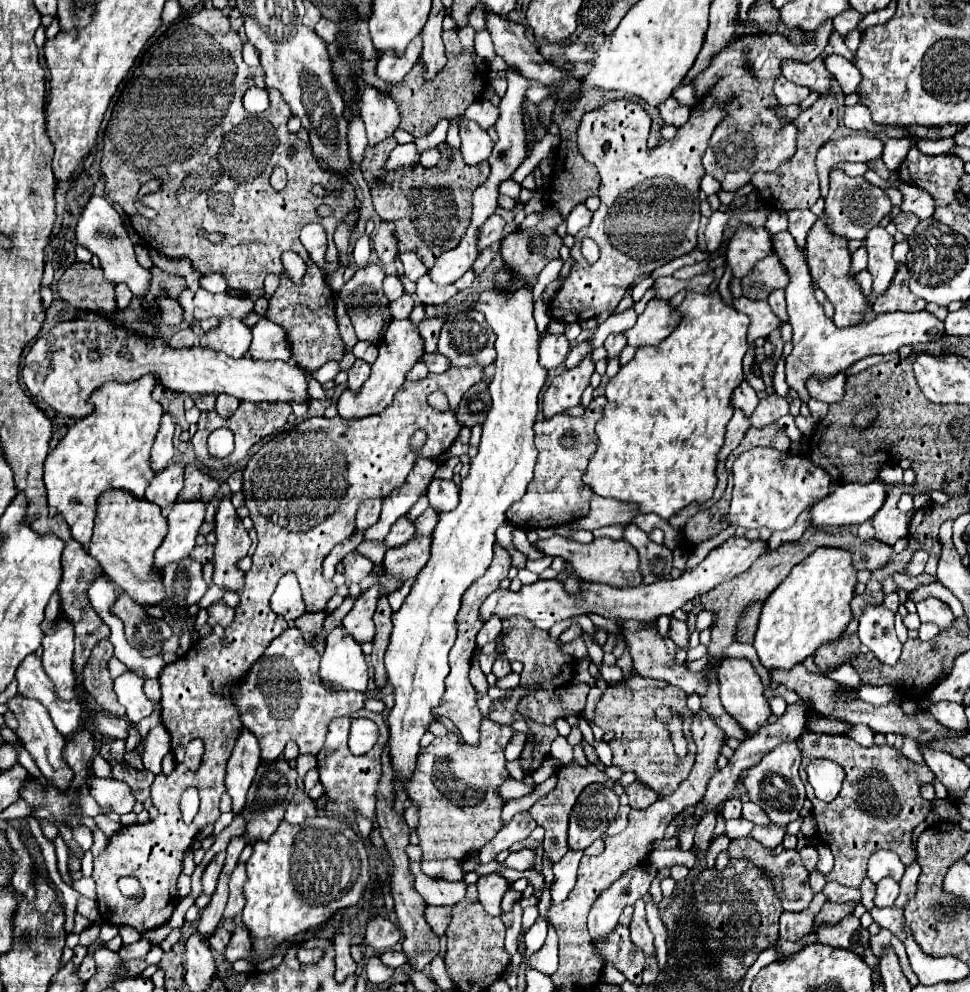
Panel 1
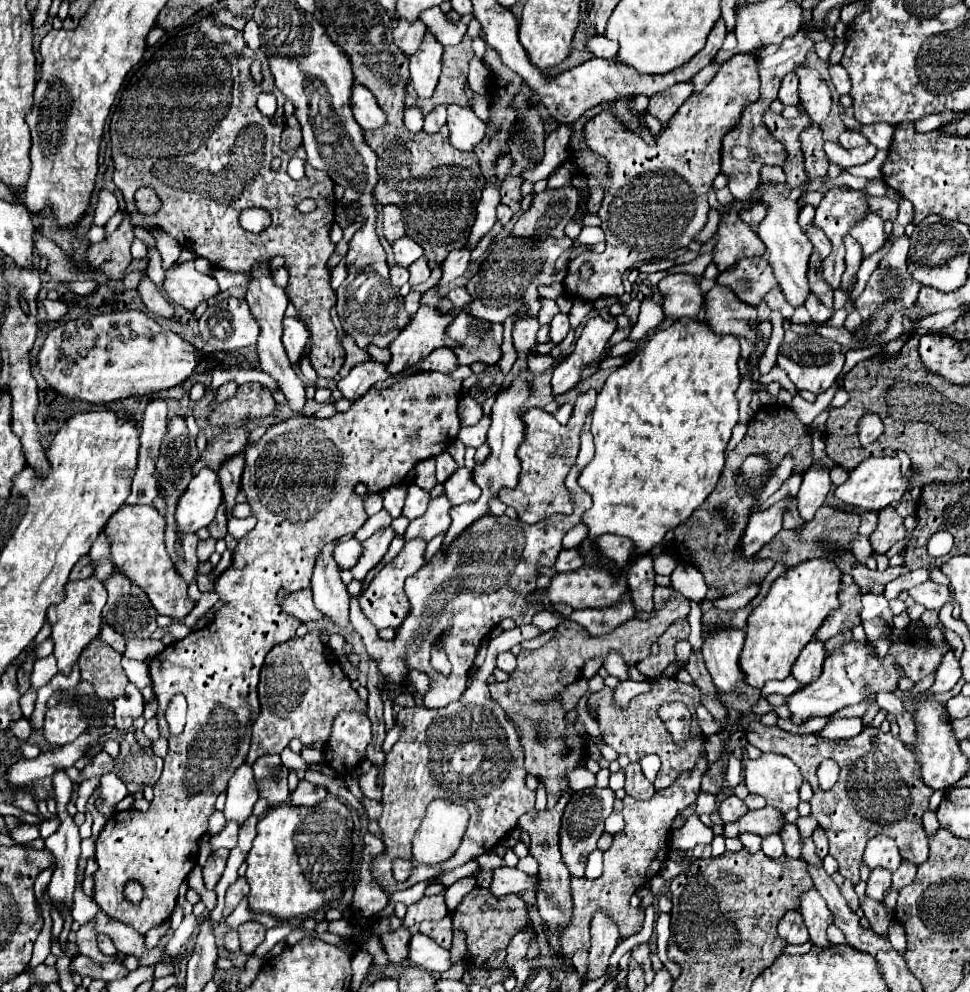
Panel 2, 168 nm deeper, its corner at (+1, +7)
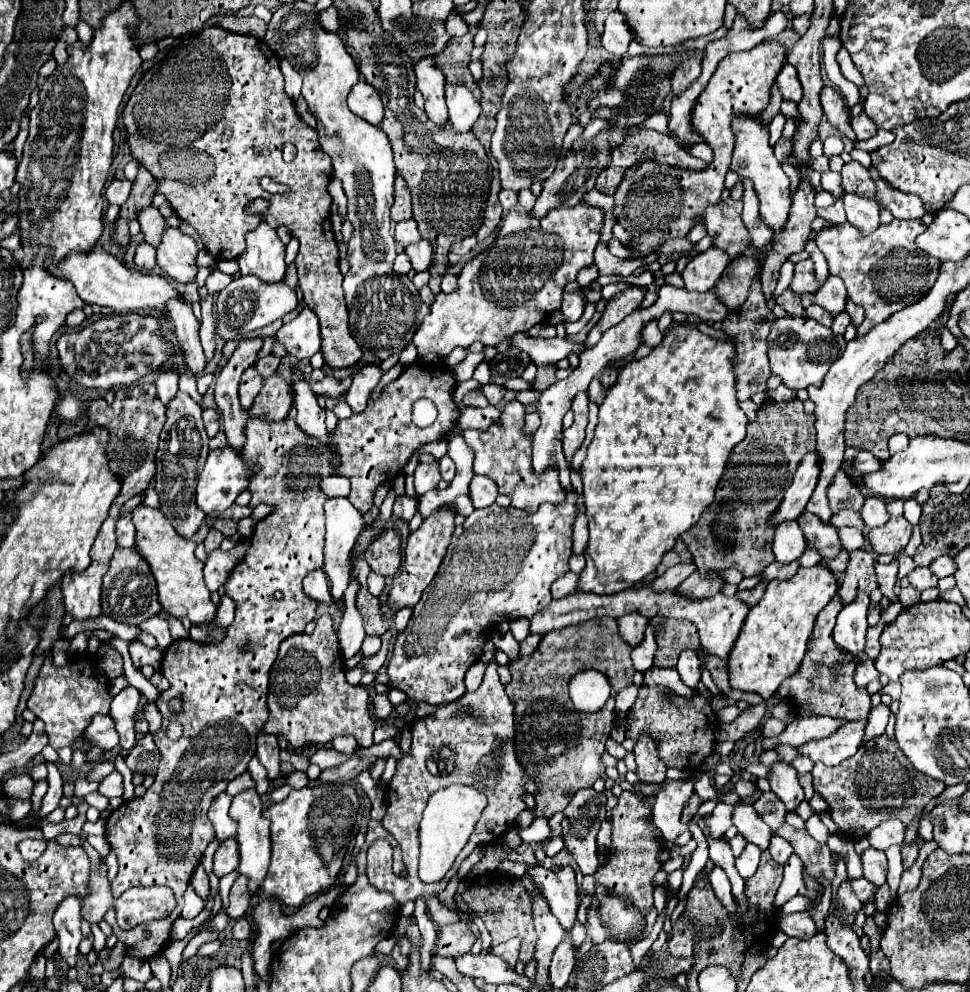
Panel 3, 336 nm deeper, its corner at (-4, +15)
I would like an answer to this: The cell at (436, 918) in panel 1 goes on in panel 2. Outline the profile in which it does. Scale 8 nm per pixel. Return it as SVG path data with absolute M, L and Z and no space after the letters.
M449 915L441 921L423 921L423 923L419 923L419 931L425 933L427 937L431 937L441 947L445 947L445 949L451 947L453 933L451 933L451 917Z

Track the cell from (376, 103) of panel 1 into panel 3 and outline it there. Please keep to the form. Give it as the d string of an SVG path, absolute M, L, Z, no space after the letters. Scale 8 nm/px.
M360 79L352 87L352 91L348 95L348 109L372 125L380 125L382 115L384 115L380 95L364 79Z

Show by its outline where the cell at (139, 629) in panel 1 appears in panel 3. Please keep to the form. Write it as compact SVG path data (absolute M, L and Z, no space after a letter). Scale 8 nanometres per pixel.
M116 549L110 559L110 569L102 583L102 615L112 617L120 623L138 625L144 619L154 617L160 611L156 581L152 577L150 565L140 557L136 549Z

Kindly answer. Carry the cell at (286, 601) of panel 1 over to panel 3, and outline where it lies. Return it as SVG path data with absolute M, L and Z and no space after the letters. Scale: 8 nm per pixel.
M316 569L304 577L304 593L316 599L318 603L336 604L336 600L332 599L328 591L328 583L322 569Z

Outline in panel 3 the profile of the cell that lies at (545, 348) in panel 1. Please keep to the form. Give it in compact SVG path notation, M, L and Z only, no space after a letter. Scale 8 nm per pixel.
M572 291L572 293L564 293L562 297L562 313L568 321L578 321L584 313L586 307L586 299L582 295L582 291Z

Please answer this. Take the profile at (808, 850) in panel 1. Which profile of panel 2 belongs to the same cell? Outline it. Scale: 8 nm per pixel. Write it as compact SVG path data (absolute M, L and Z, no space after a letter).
M785 823L785 829L781 833L783 843L785 843L785 855L789 857L801 857L801 835L793 823Z

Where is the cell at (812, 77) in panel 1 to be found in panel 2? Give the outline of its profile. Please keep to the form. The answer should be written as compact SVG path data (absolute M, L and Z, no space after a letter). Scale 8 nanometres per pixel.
M797 67L795 69L799 77L799 95L801 95L801 107L811 115L811 119L821 125L829 111L831 111L831 93L827 83L821 79L817 69L813 67Z

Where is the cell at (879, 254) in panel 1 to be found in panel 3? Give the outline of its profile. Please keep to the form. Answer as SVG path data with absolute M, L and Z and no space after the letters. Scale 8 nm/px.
M846 193L844 207L846 207L848 221L862 233L872 233L880 225L880 215L878 215L880 207L876 201L856 193Z

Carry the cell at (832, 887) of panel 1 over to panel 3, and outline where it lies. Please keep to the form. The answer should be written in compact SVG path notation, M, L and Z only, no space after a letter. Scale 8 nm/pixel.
M848 879L838 889L838 903L840 903L840 917L844 917L844 925L852 925L856 919L856 913L862 909L862 903L852 893Z

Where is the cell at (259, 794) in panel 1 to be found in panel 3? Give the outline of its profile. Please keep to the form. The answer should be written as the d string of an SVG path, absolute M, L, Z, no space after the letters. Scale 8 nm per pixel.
M260 731L256 741L258 741L256 757L258 757L260 763L266 767L268 779L278 779L278 777L280 777L280 749L278 749L276 737Z

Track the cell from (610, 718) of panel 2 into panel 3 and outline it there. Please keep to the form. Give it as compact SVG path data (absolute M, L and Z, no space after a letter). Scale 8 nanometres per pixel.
M640 687L638 699L632 705L632 711L628 713L628 731L626 737L638 739L642 733L650 733L654 741L660 741L658 755L668 767L684 769L684 771L696 771L704 759L712 753L712 745L716 743L714 737L714 721L716 713L712 711L710 703L702 695L694 695L690 701L672 695L672 703L666 701L668 691L664 687Z

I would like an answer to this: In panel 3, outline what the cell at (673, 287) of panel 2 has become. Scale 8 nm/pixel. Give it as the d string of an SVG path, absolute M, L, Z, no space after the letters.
M716 247L706 249L704 253L694 257L686 265L686 269L682 273L684 287L688 291L700 291L700 293L712 289L730 261L732 259L722 249L716 249Z

